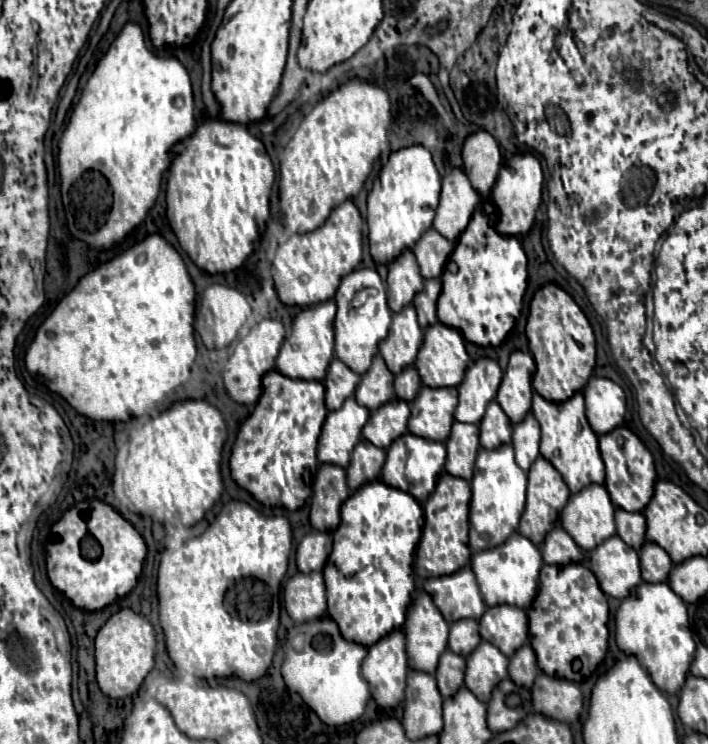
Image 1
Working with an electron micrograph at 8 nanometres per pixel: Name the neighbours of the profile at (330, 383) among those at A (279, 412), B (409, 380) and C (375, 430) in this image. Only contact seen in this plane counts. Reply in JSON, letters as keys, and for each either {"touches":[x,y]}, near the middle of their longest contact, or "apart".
{"A":{"touches":[324,396]},"B":"apart","C":"apart"}

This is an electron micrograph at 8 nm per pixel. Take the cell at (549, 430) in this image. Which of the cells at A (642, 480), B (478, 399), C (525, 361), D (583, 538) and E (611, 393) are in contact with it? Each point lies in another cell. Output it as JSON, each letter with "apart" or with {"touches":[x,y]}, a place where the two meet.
{"A":{"touches":[602,459]},"B":"apart","C":{"touches":[531,402]},"D":{"touches":[587,486]},"E":{"touches":[586,415]}}

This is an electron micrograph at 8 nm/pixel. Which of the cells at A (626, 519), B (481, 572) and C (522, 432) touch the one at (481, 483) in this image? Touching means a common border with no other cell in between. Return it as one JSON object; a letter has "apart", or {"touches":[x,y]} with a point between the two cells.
{"A":"apart","B":{"touches":[496,546]},"C":{"touches":[516,461]}}

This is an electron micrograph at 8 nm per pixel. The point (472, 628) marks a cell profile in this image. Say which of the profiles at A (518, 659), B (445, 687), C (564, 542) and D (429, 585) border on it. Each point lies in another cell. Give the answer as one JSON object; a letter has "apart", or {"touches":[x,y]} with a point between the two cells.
{"A":"apart","B":{"touches":[456,653]},"C":"apart","D":{"touches":[464,618]}}

